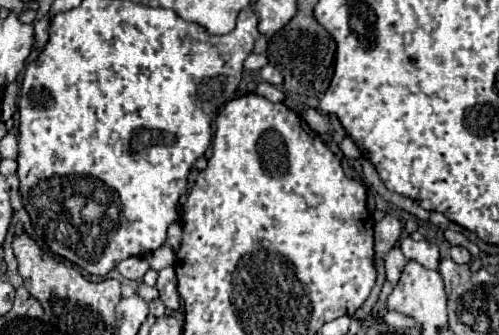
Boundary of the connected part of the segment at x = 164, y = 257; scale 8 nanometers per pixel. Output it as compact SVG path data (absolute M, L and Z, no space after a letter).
M164 244L164 246L156 248L156 250L148 256L148 262L150 262L150 268L154 268L154 270L168 268L168 266L174 264L174 250Z

